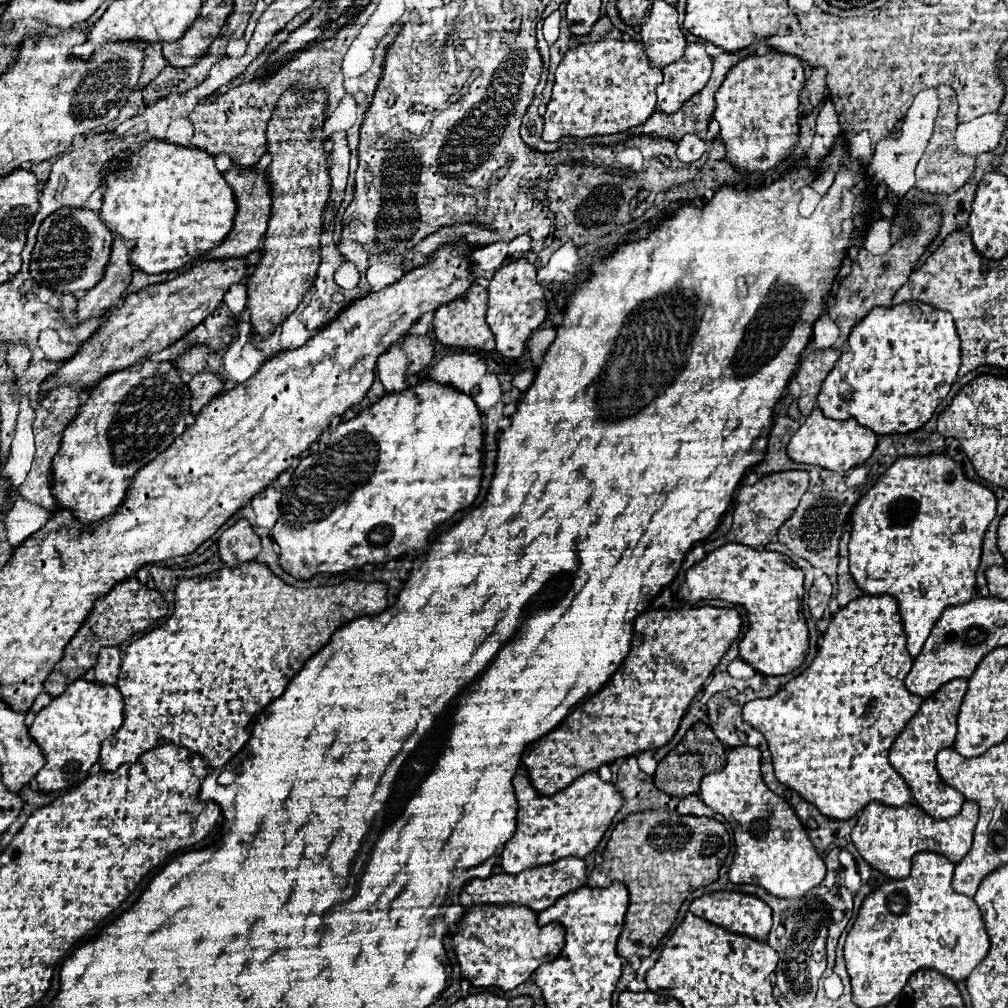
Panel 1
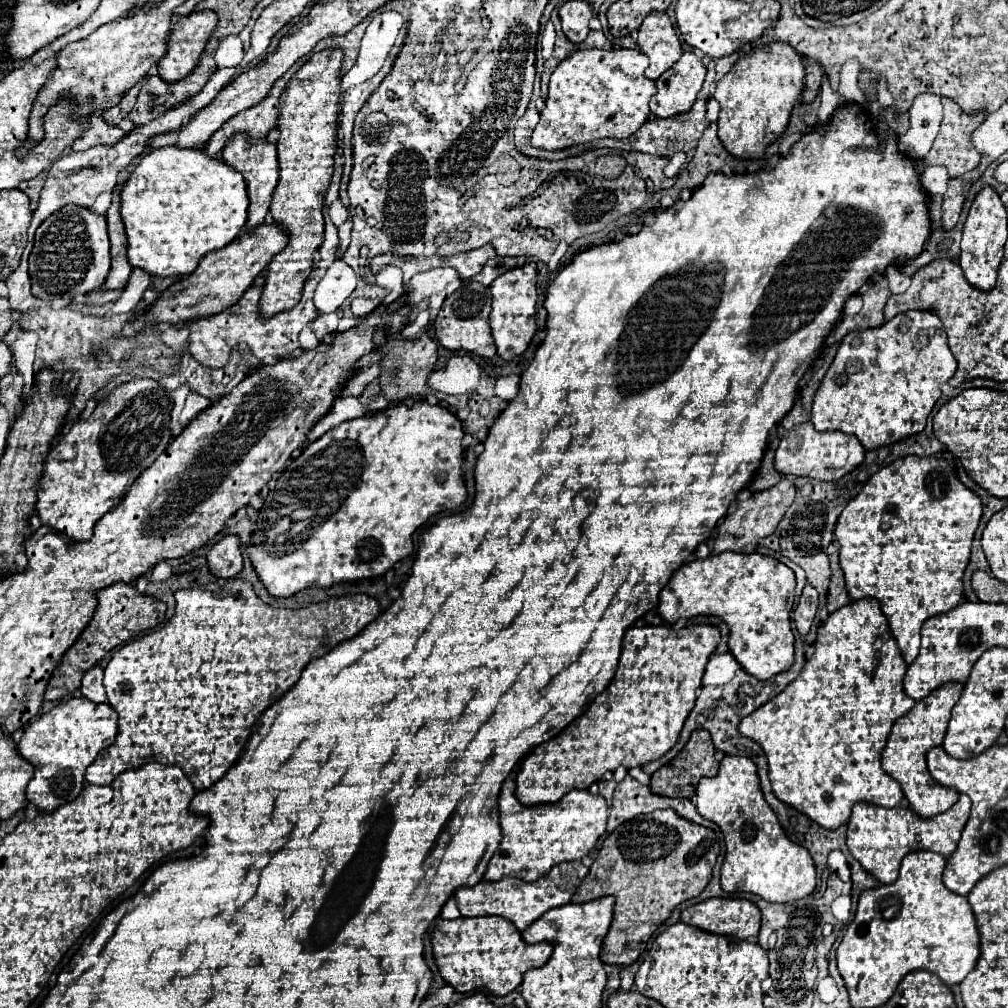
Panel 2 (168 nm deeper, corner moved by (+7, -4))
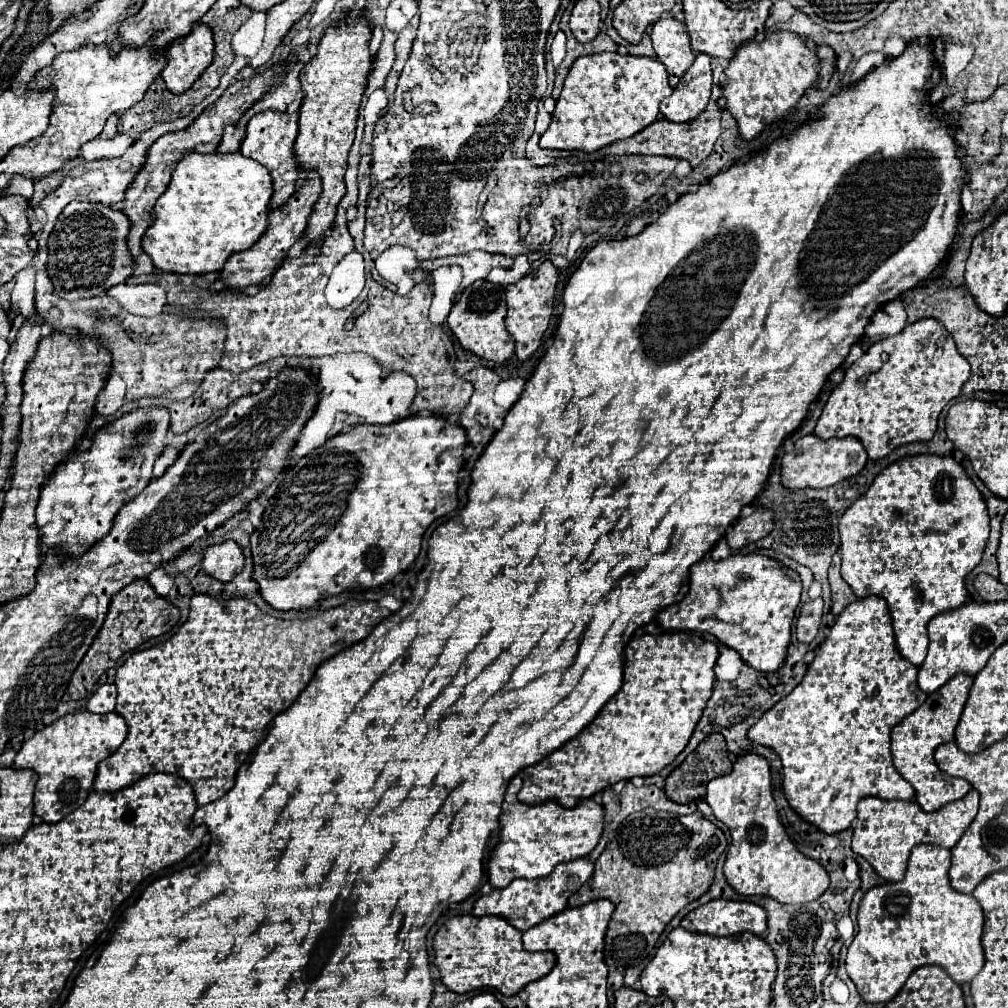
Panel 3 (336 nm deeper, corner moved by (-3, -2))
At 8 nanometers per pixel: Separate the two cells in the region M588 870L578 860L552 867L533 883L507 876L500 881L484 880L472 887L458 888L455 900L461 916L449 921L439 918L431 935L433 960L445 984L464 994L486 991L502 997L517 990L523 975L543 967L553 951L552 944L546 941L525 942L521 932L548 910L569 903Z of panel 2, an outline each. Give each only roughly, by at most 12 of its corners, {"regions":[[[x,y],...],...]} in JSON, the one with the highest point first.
{"regions":[[[564,862],[529,883],[507,876],[458,888],[463,917],[518,931],[569,903],[588,873]],[[497,916],[438,919],[432,955],[458,993],[508,995],[553,948]]]}

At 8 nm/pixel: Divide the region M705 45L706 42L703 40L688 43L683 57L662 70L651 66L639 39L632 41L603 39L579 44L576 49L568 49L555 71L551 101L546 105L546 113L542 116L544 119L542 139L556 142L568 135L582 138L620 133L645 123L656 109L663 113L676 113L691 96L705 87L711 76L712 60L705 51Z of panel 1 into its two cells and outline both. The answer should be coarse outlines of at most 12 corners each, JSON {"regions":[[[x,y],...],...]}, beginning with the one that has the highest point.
{"regions":[[[639,39],[568,49],[542,139],[607,135],[657,109]],[[706,42],[662,69],[656,108],[676,113],[712,72]]]}

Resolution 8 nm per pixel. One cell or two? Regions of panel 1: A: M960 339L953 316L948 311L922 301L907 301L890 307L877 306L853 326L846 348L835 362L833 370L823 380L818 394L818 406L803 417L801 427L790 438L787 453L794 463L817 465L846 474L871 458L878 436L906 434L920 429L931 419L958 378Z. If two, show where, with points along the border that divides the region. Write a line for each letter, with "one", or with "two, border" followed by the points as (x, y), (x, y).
A: two, border (818, 405), (825, 415), (836, 419), (852, 416), (878, 435)

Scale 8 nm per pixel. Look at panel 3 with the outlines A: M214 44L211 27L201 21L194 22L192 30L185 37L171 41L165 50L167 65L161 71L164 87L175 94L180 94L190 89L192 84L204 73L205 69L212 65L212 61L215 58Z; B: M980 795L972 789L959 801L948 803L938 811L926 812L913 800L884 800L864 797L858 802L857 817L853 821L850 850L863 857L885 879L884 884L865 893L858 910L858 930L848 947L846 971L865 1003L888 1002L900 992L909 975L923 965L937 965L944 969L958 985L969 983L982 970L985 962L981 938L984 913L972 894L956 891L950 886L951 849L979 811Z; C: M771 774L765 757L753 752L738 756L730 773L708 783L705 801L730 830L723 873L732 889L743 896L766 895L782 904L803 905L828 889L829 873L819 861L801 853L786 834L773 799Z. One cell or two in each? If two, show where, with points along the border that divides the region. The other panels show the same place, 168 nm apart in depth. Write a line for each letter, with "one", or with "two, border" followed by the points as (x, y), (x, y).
A: one
B: two, border (950, 850), (942, 846), (920, 843), (911, 850), (904, 875), (899, 880), (885, 882)
C: one

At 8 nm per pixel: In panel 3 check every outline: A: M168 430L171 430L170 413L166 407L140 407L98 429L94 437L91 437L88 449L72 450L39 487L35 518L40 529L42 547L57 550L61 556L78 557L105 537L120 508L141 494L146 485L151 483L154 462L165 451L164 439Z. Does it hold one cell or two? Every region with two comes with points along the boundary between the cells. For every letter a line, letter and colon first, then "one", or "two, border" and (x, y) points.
A: one

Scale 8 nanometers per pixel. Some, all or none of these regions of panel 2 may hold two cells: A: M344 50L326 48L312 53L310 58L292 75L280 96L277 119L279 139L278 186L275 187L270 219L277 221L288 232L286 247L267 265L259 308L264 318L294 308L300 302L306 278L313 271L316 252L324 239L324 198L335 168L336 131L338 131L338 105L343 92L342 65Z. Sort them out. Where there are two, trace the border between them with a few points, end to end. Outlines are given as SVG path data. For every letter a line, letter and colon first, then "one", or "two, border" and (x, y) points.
A: one

